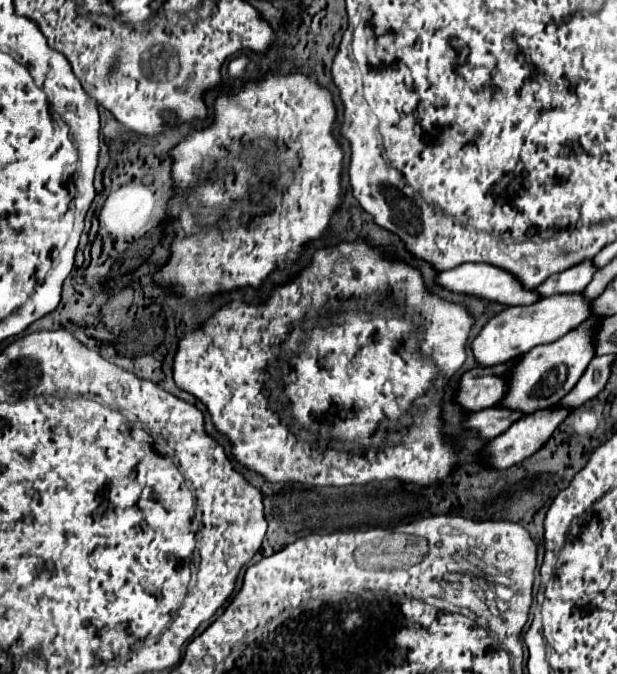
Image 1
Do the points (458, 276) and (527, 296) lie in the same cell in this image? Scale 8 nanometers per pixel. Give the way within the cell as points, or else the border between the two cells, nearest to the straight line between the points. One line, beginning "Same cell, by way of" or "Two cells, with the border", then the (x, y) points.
Same cell, by way of (493, 290)

